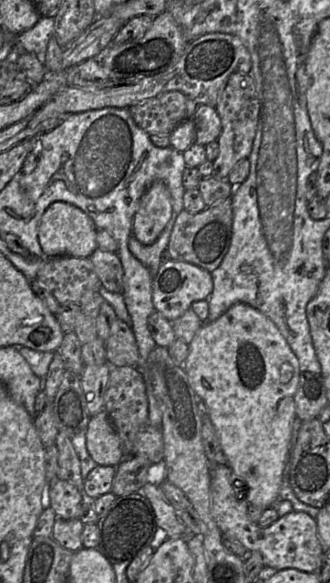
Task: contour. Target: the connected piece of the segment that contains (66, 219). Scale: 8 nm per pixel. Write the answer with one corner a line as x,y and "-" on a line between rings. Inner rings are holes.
63,201
52,203
42,215
38,225
38,240
43,253
49,257
90,257
98,247
97,227
93,220
80,208

